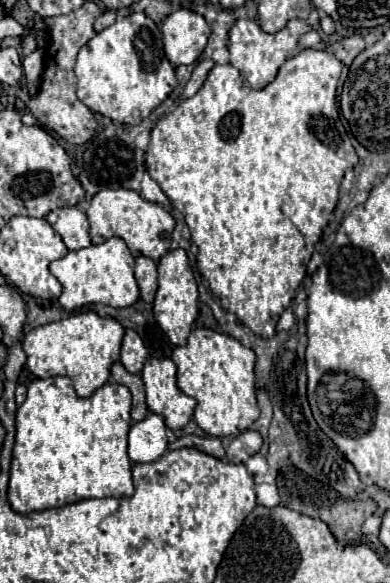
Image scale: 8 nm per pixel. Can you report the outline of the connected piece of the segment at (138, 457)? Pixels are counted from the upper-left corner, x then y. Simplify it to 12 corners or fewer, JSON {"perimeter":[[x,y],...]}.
{"perimeter":[[149,413],[129,431],[133,463],[167,449],[165,417]]}

